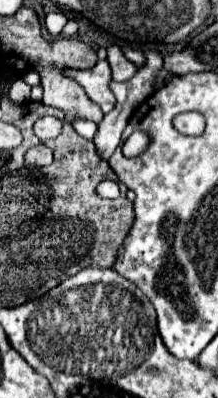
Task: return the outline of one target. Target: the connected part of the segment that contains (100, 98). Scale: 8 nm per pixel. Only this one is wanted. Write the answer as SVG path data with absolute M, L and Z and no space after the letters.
M97 61L93 69L87 71L75 71L73 73L75 81L79 81L87 95L103 109L103 113L109 113L115 107L115 97L109 91L109 79L111 79L111 67L105 61Z

